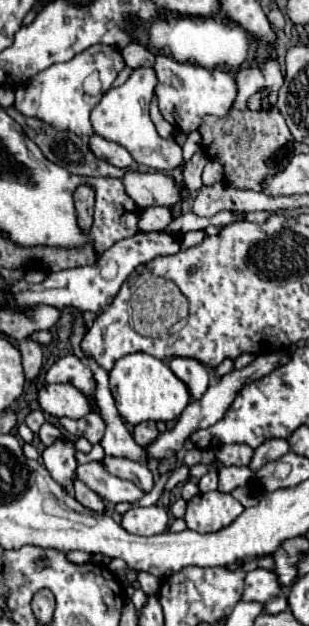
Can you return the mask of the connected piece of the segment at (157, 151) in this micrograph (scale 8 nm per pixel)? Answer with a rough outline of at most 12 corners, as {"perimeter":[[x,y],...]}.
{"perimeter":[[136,68],[92,110],[98,136],[170,172],[182,148],[150,118],[154,68]]}

